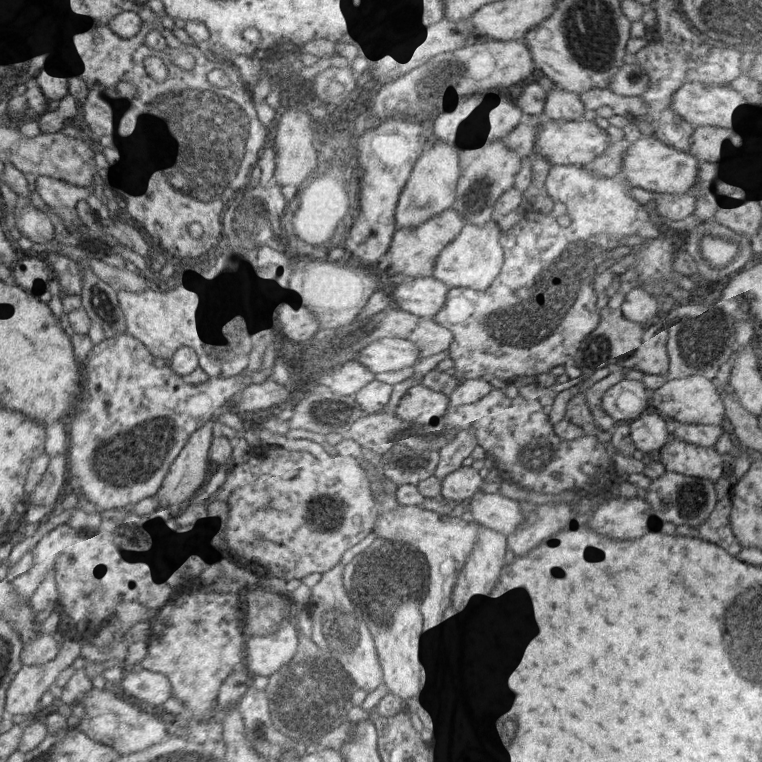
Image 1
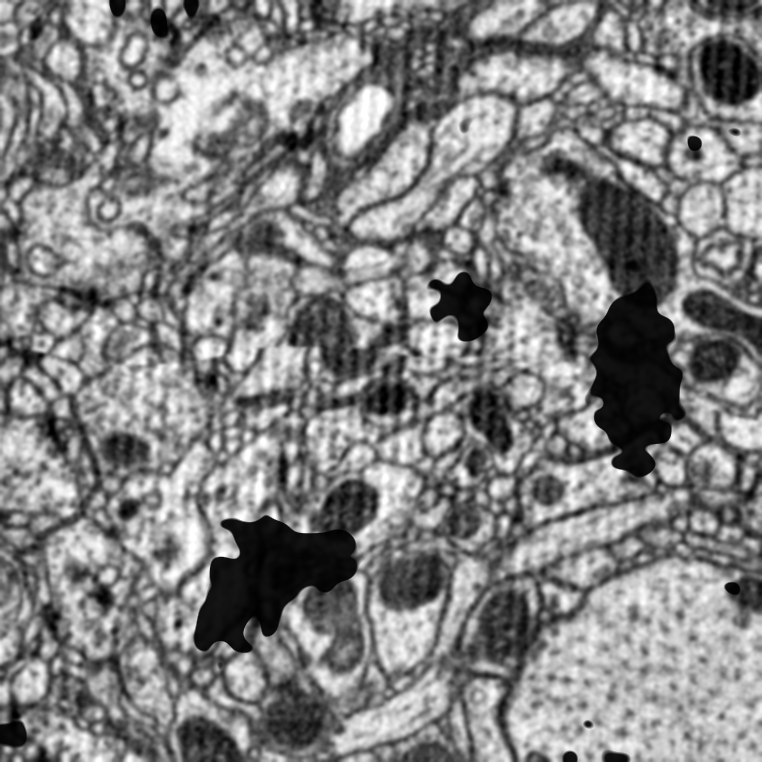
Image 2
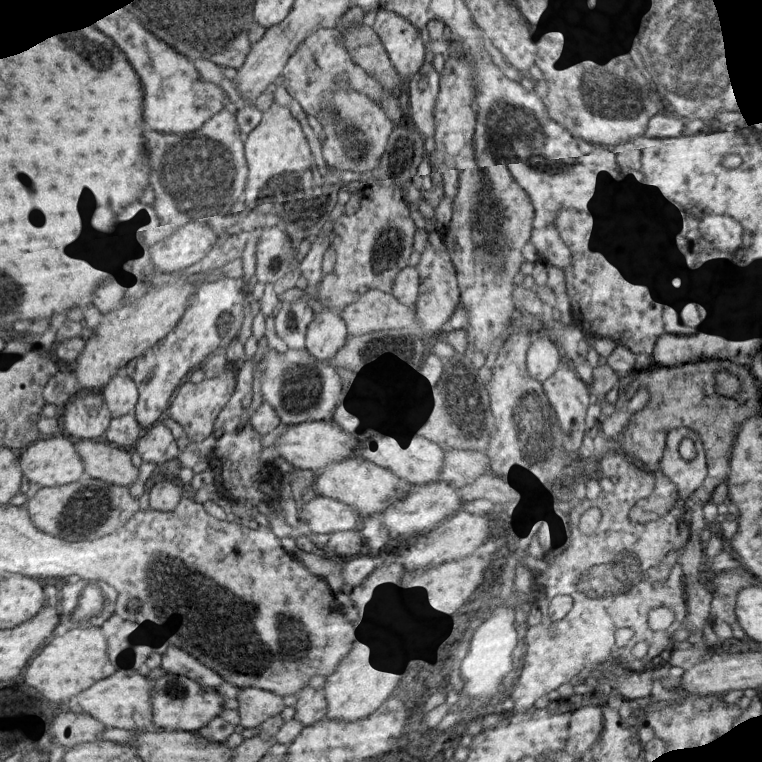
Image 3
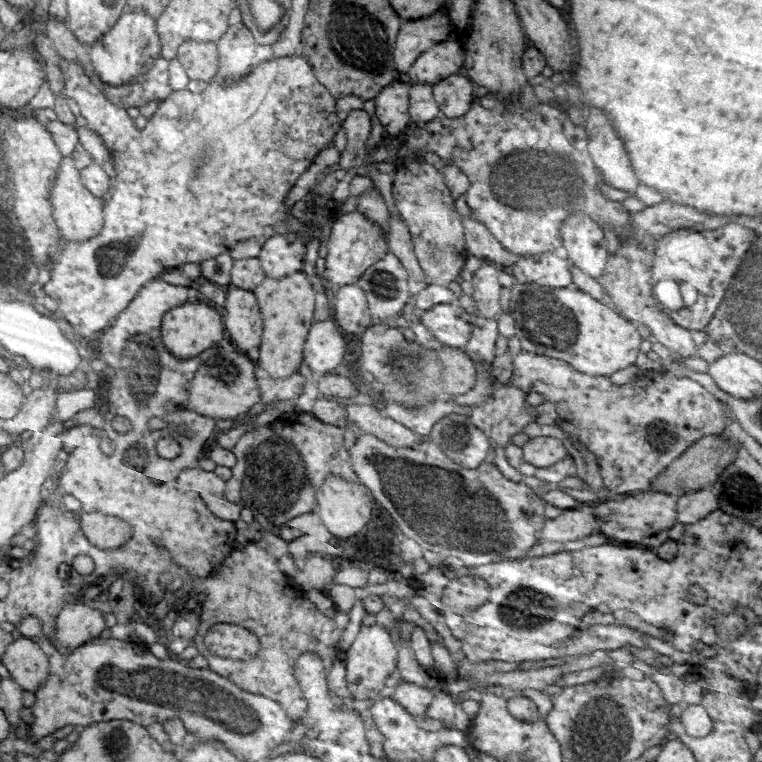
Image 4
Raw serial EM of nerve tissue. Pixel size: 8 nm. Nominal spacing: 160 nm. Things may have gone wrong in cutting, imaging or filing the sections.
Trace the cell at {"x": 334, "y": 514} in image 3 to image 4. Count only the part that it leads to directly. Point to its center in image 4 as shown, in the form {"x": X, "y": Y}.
{"x": 284, "y": 252}

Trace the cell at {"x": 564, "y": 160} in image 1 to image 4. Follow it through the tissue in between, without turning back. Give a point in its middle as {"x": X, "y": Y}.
{"x": 127, "y": 49}

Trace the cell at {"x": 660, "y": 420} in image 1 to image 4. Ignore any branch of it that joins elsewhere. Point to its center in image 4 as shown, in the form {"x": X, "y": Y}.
{"x": 455, "y": 94}

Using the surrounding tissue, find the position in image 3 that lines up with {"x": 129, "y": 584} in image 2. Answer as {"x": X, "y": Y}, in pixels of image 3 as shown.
{"x": 541, "y": 99}

